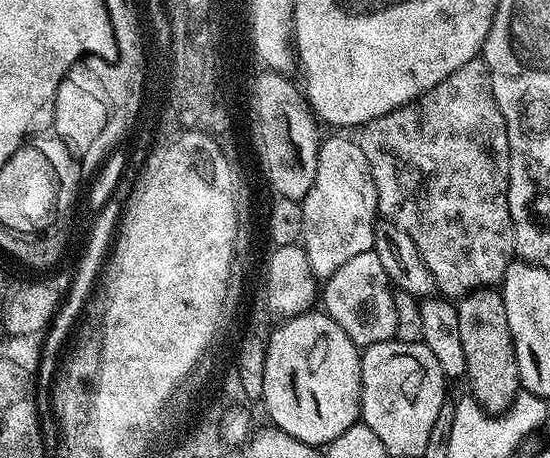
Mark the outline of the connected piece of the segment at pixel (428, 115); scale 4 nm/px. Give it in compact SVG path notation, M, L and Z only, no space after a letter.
M481 57L468 61L456 69L440 85L428 89L418 99L398 107L392 113L384 113L384 117L376 117L372 121L357 128L356 141L360 145L360 153L368 157L368 169L372 173L372 181L376 185L378 194L378 214L383 220L396 229L404 229L408 237L412 237L416 249L420 249L420 257L424 257L424 265L432 269L437 290L446 297L461 297L478 287L489 287L501 284L506 277L506 270L510 263L515 262L514 226L508 209L508 185L510 184L510 150L508 149L508 129L504 125L504 113L500 113L500 105L496 105L496 97L492 93L492 81Z

